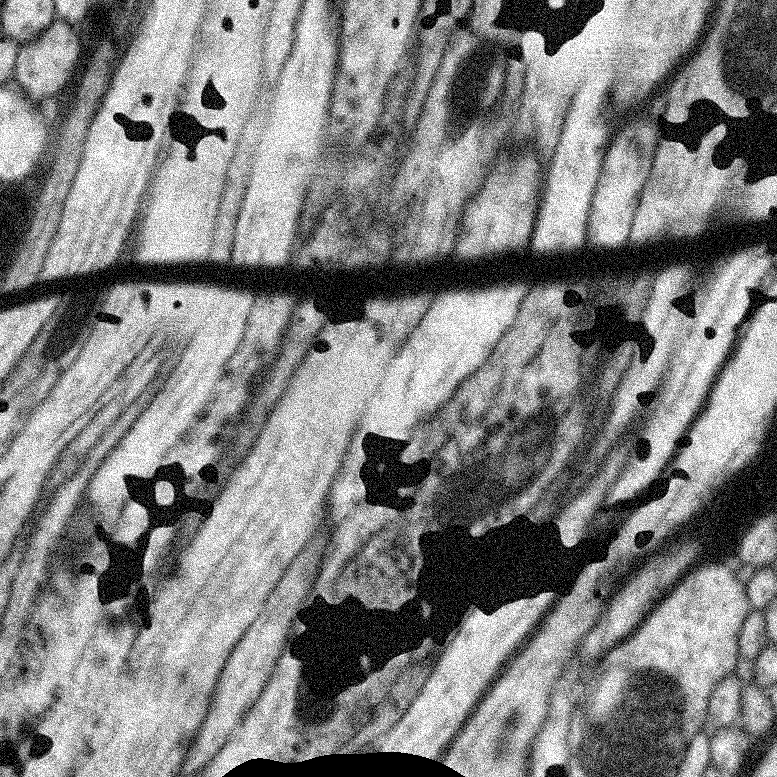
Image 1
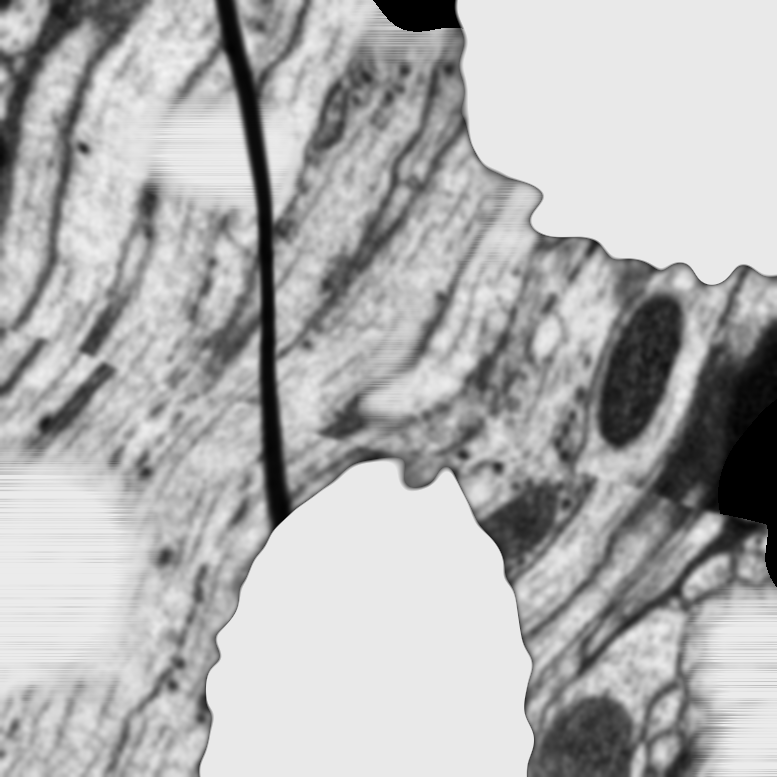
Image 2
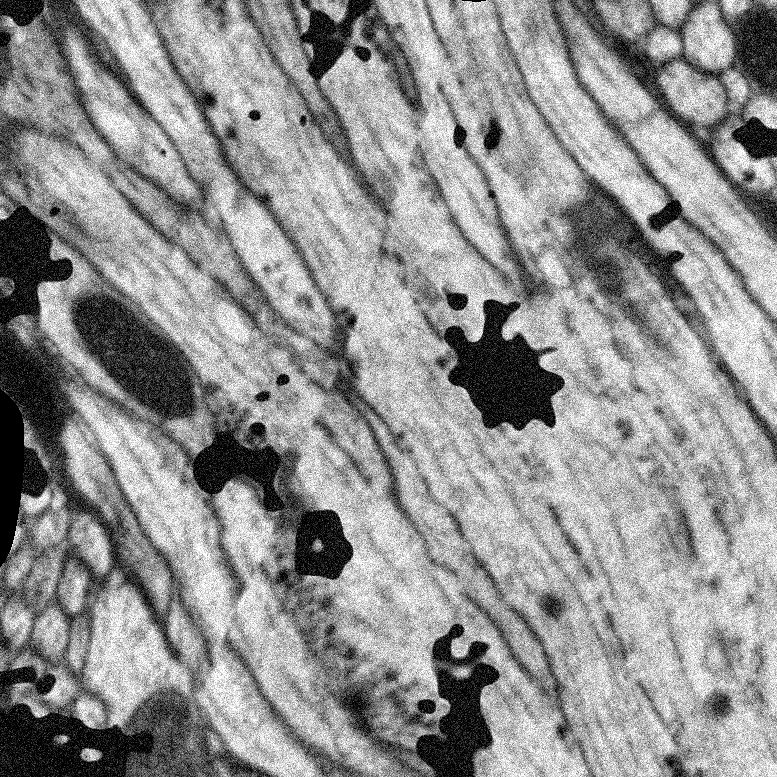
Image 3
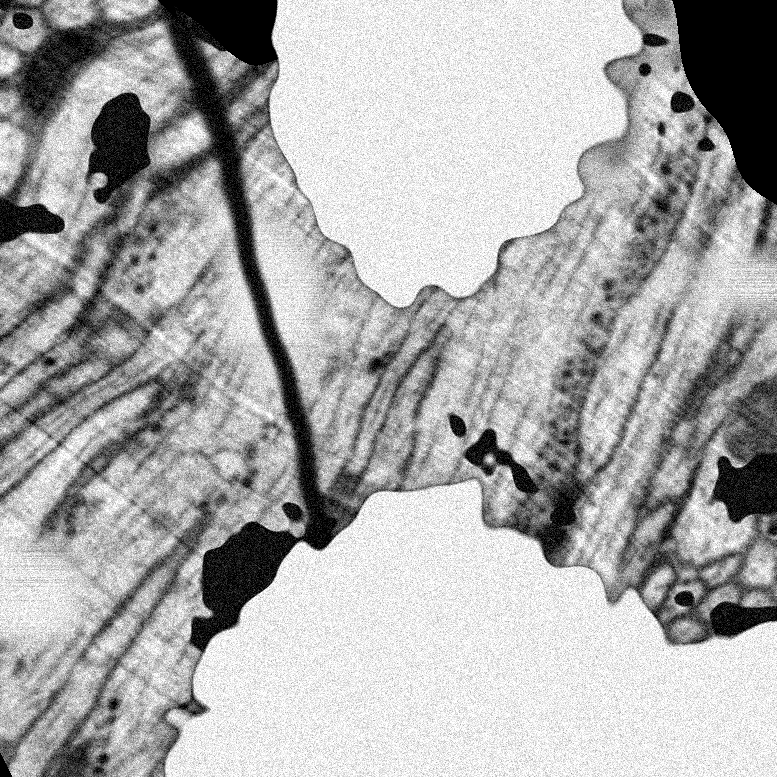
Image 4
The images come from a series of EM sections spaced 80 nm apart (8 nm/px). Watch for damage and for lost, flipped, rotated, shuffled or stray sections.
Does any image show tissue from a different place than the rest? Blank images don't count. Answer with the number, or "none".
none

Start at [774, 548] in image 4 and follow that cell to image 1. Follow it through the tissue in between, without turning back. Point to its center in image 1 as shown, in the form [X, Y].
[773, 665]

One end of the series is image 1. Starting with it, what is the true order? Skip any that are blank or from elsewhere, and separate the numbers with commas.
1, 2, 3, 4

